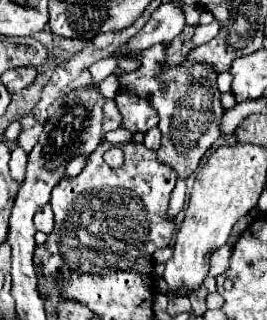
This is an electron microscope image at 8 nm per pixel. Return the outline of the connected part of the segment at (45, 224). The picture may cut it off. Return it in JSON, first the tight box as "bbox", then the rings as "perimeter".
{"bbox":[35,205,53,233],"perimeter":[[[47,205],[47,207],[43,207],[43,209],[39,209],[37,213],[35,213],[35,227],[37,227],[37,231],[43,231],[43,233],[51,233],[51,229],[53,229],[53,213],[51,213],[51,207]]]}

